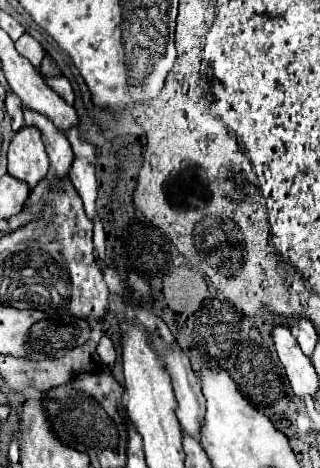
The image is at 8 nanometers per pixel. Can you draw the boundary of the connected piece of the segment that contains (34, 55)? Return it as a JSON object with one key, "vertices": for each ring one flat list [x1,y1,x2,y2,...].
{"vertices":[[22,34,18,40,16,40,16,50,24,56,24,58,28,58,32,64,40,64,42,62,42,58,44,58,44,50,42,50,42,46,30,36,30,34]]}

